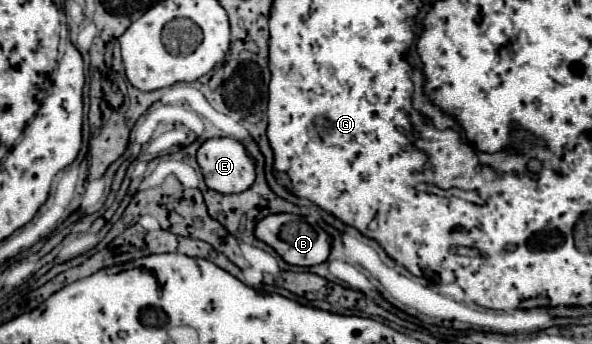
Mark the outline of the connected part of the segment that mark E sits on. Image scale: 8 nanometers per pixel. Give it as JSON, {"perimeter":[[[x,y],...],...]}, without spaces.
{"perimeter":[[[233,138],[205,140],[197,152],[205,184],[223,194],[243,192],[255,182],[255,160]]]}

